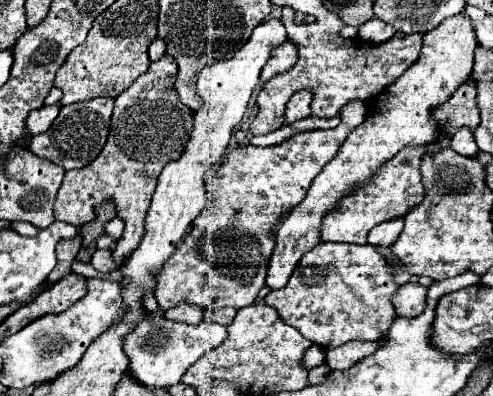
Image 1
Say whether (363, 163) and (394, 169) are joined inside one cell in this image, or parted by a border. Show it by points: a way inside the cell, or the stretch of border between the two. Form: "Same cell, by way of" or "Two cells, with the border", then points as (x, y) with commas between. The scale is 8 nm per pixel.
Two cells, with the border (354, 189), (365, 185), (370, 180), (370, 177), (373, 177), (379, 171), (379, 168), (386, 164), (386, 161), (392, 159), (402, 149), (412, 148)

